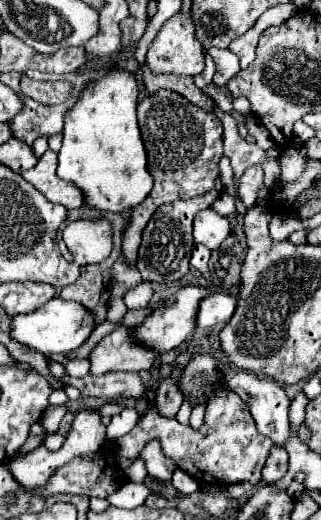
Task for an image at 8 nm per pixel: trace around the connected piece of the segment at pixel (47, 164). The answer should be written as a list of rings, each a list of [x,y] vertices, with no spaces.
[[[46,151],[32,169],[22,173],[22,177],[30,181],[48,201],[60,203],[66,209],[80,209],[84,205],[82,191],[76,185],[70,185],[70,181],[62,181],[56,175],[56,165],[58,153]]]

